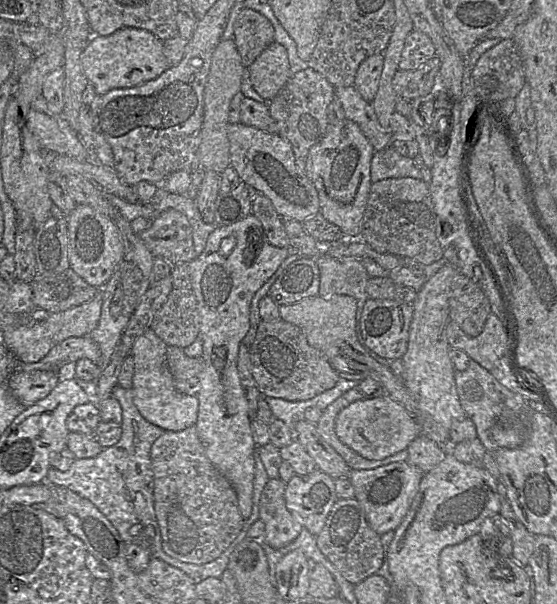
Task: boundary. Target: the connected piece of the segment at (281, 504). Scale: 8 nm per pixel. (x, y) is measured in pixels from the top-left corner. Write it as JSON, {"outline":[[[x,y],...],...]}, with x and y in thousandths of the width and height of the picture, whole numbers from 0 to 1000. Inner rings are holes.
{"outline":[[[483,793],[465,833],[465,854],[476,868],[472,897],[494,909],[528,896],[546,874],[513,838],[512,810],[504,793]]]}

